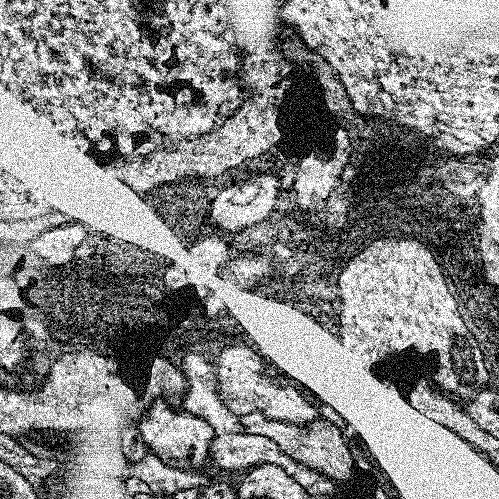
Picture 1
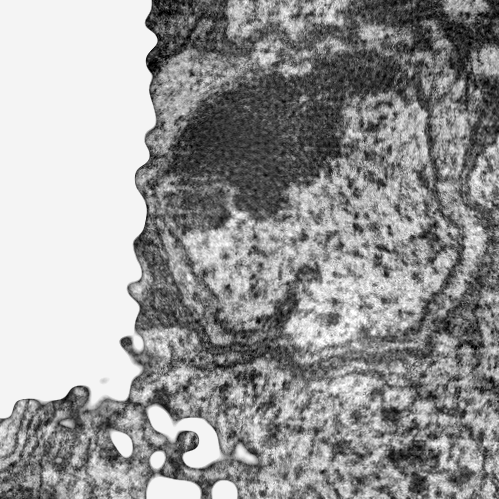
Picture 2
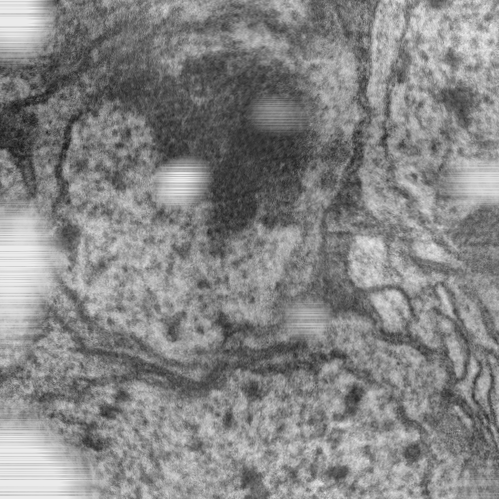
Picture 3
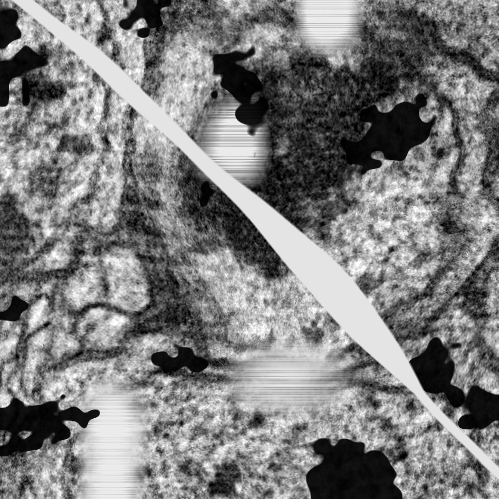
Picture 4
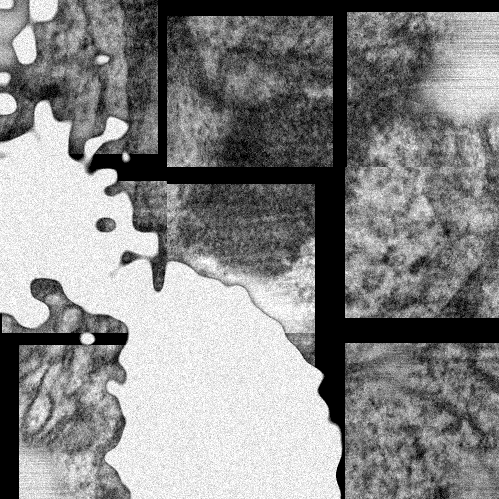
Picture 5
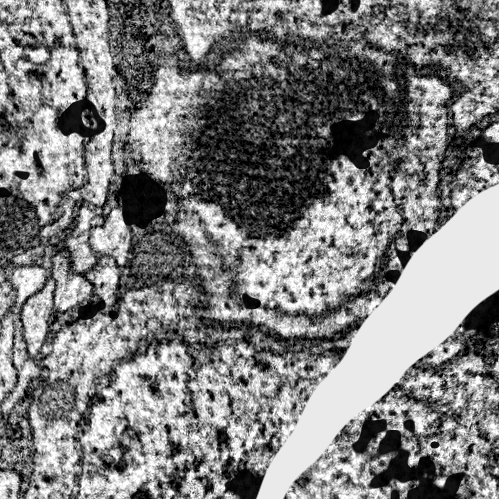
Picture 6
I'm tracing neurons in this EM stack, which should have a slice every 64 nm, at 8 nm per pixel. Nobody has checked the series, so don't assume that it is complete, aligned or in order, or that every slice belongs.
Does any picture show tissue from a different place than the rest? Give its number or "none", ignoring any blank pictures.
1

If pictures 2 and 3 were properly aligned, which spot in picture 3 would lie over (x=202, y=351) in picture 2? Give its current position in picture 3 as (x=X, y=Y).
(x=311, y=348)

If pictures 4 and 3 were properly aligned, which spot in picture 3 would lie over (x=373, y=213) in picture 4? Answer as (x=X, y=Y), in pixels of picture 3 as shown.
(x=143, y=226)

